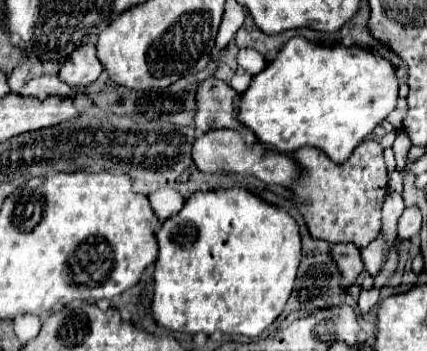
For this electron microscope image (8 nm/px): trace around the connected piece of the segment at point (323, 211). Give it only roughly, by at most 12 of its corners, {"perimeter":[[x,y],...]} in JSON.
{"perimeter":[[314,146],[292,190],[310,234],[368,246],[388,192],[382,146]]}

